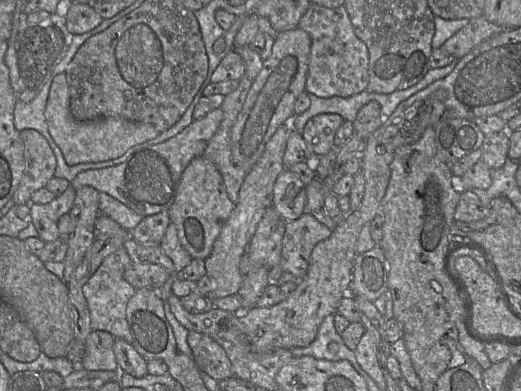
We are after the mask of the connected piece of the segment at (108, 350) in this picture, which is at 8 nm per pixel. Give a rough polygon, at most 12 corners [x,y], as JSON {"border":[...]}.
{"border":[[92,331],[84,344],[81,368],[119,371],[115,337]]}

